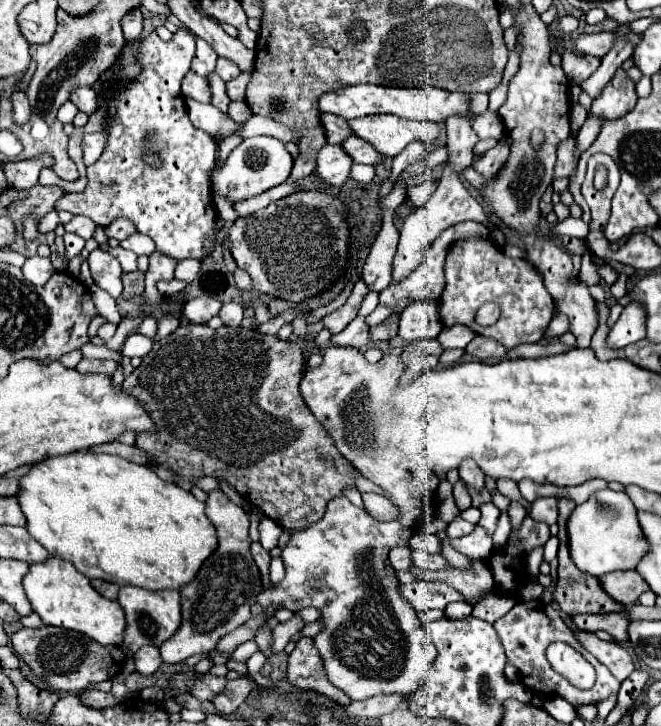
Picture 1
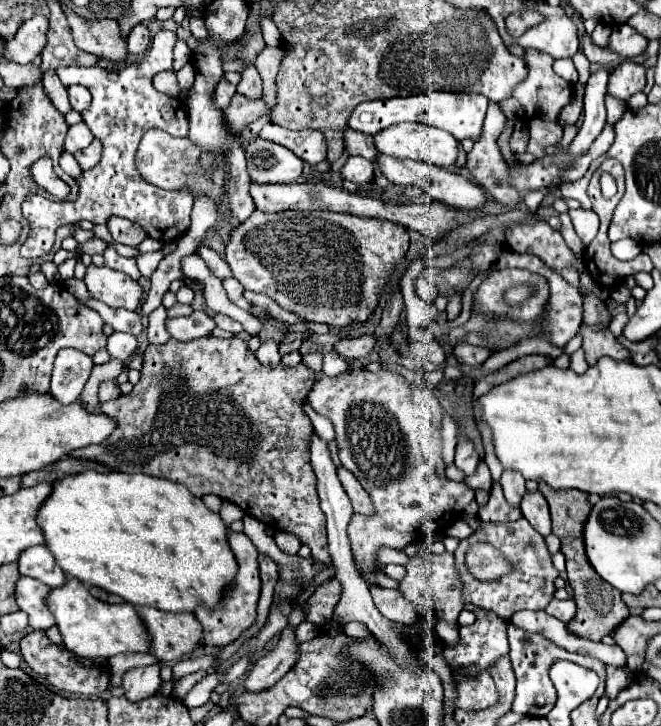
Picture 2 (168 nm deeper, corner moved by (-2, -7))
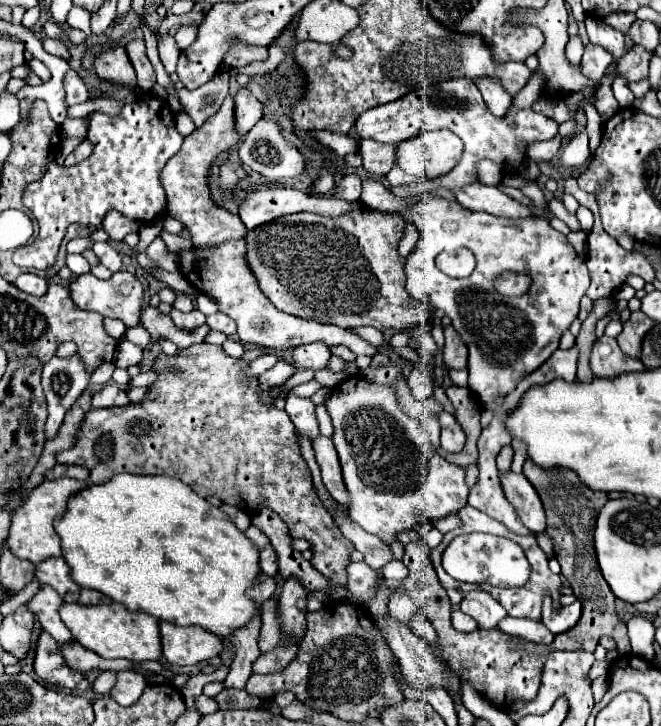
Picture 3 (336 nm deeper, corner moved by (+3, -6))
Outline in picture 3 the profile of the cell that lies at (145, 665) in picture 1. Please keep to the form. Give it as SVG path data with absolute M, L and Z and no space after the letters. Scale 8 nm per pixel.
M124 670L124 672L118 672L116 676L118 676L118 682L110 690L110 696L122 706L132 706L148 684L144 674L136 672L136 670Z

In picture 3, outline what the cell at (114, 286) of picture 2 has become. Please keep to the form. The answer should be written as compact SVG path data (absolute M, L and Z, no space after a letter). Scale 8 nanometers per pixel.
M90 272L82 274L80 278L76 278L76 282L70 284L70 296L72 296L74 304L82 310L96 310L102 316L122 320L126 326L136 326L140 322L144 288L142 288L142 282L130 272L116 272L108 280L100 280Z

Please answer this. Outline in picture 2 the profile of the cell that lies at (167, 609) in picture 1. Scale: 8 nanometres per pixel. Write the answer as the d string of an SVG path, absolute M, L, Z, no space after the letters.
M137 607L137 611L141 613L141 617L143 617L143 621L145 621L147 629L149 629L149 635L153 639L151 655L159 657L159 661L163 661L163 663L179 661L181 657L193 653L201 645L201 641L203 641L203 627L195 619L195 615L191 615L191 613L171 615L171 613L149 609L149 607Z

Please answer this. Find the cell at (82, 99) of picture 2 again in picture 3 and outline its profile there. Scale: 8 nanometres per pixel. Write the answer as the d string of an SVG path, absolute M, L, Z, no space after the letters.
M70 70L64 76L64 88L66 88L66 104L68 106L74 106L74 104L80 104L80 102L88 100L86 84L74 70Z

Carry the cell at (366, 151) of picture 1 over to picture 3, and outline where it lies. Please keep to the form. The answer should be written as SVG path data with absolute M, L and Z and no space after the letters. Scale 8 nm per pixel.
M480 182L458 188L456 192L452 192L452 196L456 202L460 202L468 210L482 210L482 212L488 212L494 216L524 218L524 216L532 214L532 210L528 206L512 200L496 186L486 186Z

